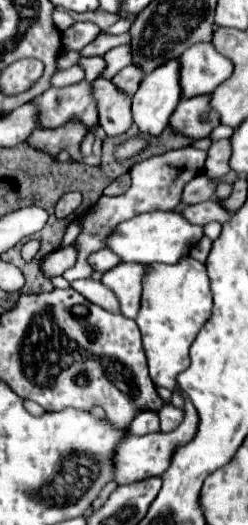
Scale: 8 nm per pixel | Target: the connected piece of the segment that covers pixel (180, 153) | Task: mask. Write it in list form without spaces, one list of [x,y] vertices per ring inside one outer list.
[[[193,146],[187,148],[179,148],[179,150],[169,150],[165,154],[159,156],[151,156],[147,160],[139,164],[135,164],[129,174],[131,174],[131,186],[125,194],[109,198],[109,196],[101,196],[99,202],[95,204],[95,212],[87,214],[83,218],[83,232],[77,238],[77,250],[79,250],[79,258],[77,264],[73,268],[69,268],[63,276],[73,282],[77,278],[89,278],[93,274],[93,268],[89,266],[87,258],[93,252],[99,252],[103,248],[107,248],[107,234],[111,234],[111,230],[115,230],[117,224],[143,214],[143,212],[153,212],[153,210],[175,210],[181,204],[181,194],[183,194],[183,186],[195,178],[197,174],[203,172],[205,166],[205,158],[207,152],[197,150]]]

